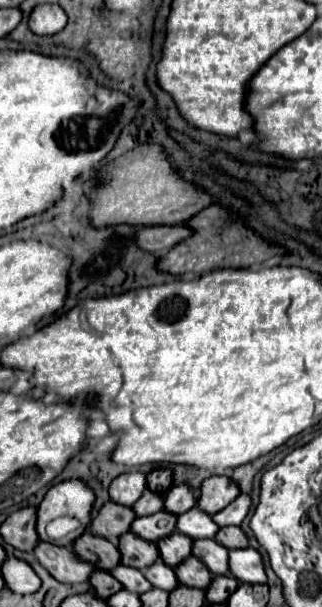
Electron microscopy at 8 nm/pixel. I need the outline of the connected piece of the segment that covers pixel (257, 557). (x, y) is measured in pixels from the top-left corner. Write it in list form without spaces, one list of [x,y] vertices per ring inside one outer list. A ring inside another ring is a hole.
[[[253,547],[231,549],[229,569],[233,577],[239,577],[241,583],[267,583],[263,555]]]

